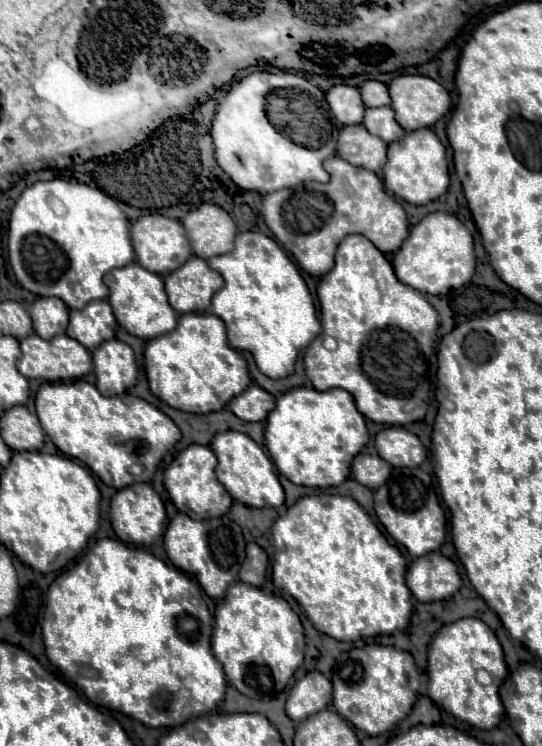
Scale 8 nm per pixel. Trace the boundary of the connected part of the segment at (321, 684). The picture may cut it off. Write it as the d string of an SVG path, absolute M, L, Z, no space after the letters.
M309 671L293 685L287 697L287 715L297 723L309 717L311 713L329 707L331 687L331 681L323 673Z

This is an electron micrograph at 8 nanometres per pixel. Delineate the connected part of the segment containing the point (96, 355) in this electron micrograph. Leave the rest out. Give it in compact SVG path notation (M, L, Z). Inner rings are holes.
M109 339L103 341L93 351L93 371L97 377L97 389L107 395L121 395L137 381L137 365L133 349L119 341Z

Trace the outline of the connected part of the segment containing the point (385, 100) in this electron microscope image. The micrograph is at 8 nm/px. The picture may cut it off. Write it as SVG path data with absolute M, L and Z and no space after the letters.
M365 81L361 87L361 95L367 107L381 107L389 105L389 91L387 85L381 81Z

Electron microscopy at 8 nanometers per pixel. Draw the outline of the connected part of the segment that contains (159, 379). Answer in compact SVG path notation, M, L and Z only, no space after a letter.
M185 313L179 317L179 325L173 333L151 339L145 349L145 371L153 395L157 395L161 401L179 411L199 415L223 409L231 401L231 397L235 397L251 385L245 357L237 349L229 347L225 337L225 323L213 313Z

